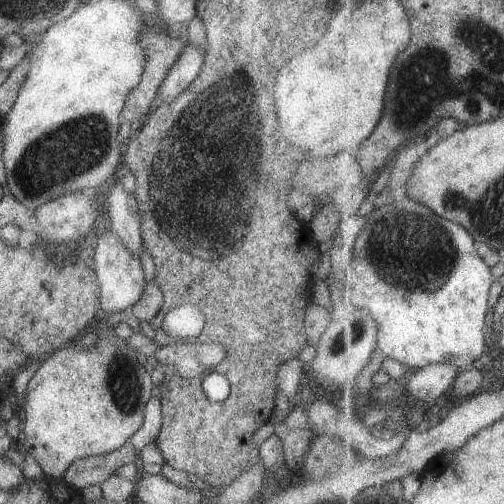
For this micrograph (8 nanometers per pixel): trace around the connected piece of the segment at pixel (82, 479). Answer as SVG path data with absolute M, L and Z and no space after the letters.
M125 442L121 448L109 454L75 460L64 472L63 482L73 489L100 486L117 468L134 462L136 453L133 446Z

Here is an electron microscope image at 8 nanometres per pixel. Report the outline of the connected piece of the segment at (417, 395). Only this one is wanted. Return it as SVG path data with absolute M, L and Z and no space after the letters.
M447 362L432 363L423 369L416 370L407 384L408 398L423 404L423 396L439 398L454 384L461 370Z

